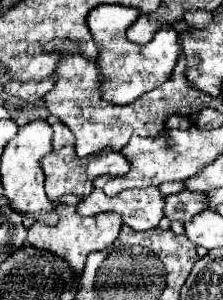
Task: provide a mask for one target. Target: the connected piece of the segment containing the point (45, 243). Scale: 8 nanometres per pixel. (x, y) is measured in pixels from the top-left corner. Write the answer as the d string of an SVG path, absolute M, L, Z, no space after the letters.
M64 205L64 209L66 211L62 211L62 217L60 217L56 227L42 227L40 223L34 223L28 229L28 237L26 237L24 245L30 245L30 247L42 249L42 251L50 251L56 257L62 257L68 265L72 265L72 271L76 275L80 275L84 265L86 265L86 257L90 253L102 251L116 241L120 227L122 227L122 219L118 213L100 213L94 217L78 217L74 213L74 209L70 209L66 205Z

